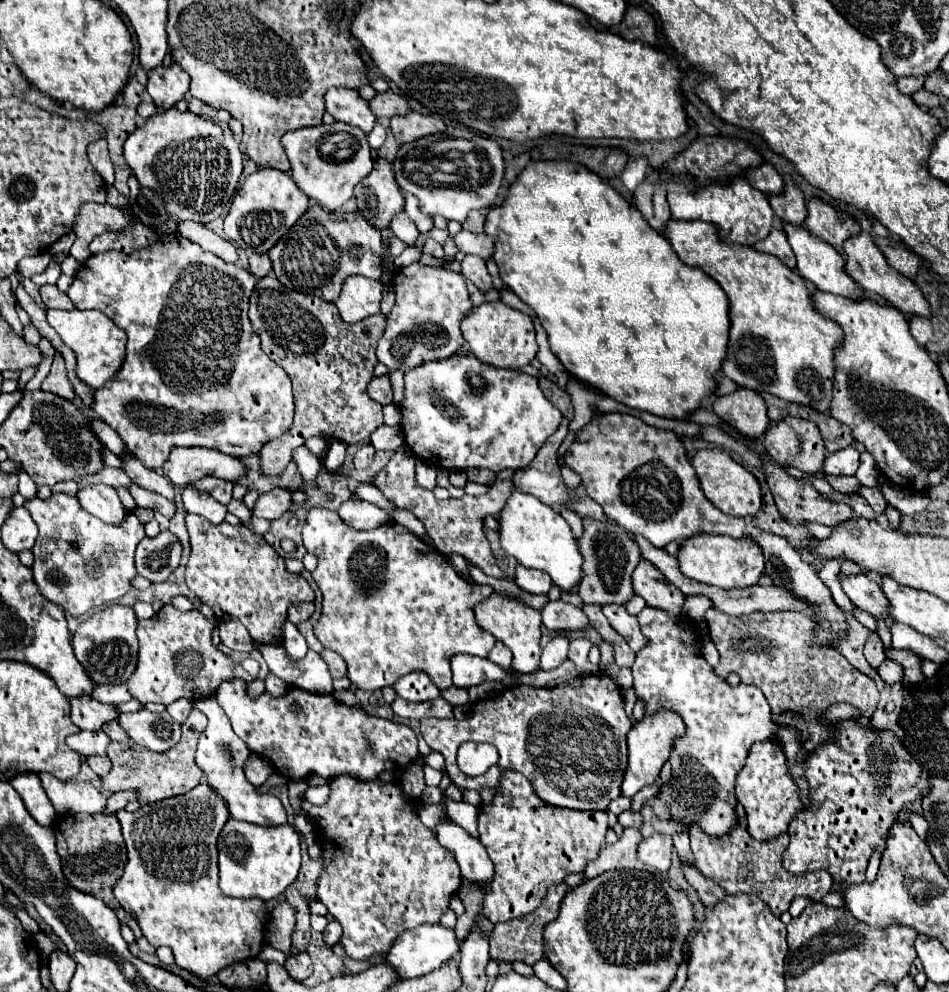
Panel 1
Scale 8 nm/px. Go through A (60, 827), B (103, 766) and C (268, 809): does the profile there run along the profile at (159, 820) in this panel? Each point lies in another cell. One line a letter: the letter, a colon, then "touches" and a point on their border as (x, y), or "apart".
A: touches (121, 875)
B: apart
C: touches (217, 796)

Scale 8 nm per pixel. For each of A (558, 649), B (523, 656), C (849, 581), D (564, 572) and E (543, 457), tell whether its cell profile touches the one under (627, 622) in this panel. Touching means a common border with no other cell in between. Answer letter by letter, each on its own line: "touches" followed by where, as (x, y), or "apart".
A: apart
B: apart
C: apart
D: apart
E: apart

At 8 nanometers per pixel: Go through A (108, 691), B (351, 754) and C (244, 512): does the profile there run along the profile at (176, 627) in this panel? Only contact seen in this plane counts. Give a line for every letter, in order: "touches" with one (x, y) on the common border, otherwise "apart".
A: touches (128, 690)
B: touches (220, 682)
C: apart

